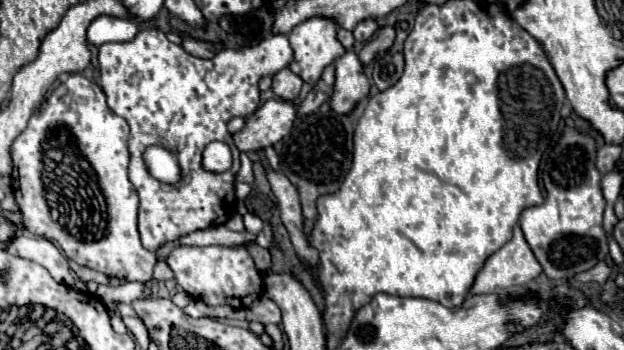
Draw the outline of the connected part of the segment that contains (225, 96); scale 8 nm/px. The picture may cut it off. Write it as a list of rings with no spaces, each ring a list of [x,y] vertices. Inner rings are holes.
[[[142,28],[142,30],[138,32],[138,36],[136,36],[134,40],[130,40],[130,42],[116,42],[116,44],[102,44],[102,46],[100,46],[100,52],[98,52],[98,62],[100,62],[100,86],[102,86],[104,94],[108,96],[108,106],[110,106],[110,110],[112,110],[114,114],[122,116],[130,127],[130,138],[128,140],[128,148],[130,148],[130,182],[134,184],[134,188],[136,188],[136,192],[138,192],[138,196],[140,196],[138,230],[140,230],[142,246],[144,246],[146,250],[158,250],[164,242],[170,242],[170,240],[174,240],[174,238],[178,238],[178,236],[182,236],[182,234],[194,232],[194,230],[202,230],[202,228],[208,228],[208,226],[220,226],[220,224],[224,224],[224,222],[228,220],[228,216],[236,210],[234,176],[236,176],[236,172],[238,172],[238,168],[240,168],[240,150],[234,146],[232,134],[226,130],[226,124],[228,124],[228,120],[234,118],[234,116],[240,116],[240,118],[246,118],[246,114],[250,116],[250,114],[259,107],[260,103],[258,80],[260,80],[262,76],[274,76],[276,72],[280,72],[282,68],[286,68],[290,60],[292,60],[292,48],[290,48],[288,38],[286,38],[284,34],[272,34],[272,36],[264,38],[262,42],[258,42],[258,44],[254,44],[254,46],[224,48],[224,50],[220,50],[220,52],[218,52],[214,58],[210,58],[210,60],[202,60],[202,58],[190,56],[188,52],[184,52],[184,48],[182,48],[180,44],[172,44],[172,42],[166,38],[166,34],[164,34],[162,30],[158,30],[158,28]],[[214,140],[226,142],[226,144],[230,146],[230,150],[232,150],[232,168],[226,170],[226,172],[220,172],[220,174],[210,172],[210,170],[206,170],[206,168],[202,166],[202,152],[204,152],[204,148],[206,148],[210,142],[214,142]],[[164,142],[166,142],[168,150],[176,152],[176,158],[178,158],[178,162],[180,162],[182,178],[180,178],[180,182],[176,182],[176,184],[164,184],[164,182],[154,180],[154,178],[148,174],[148,170],[146,170],[146,166],[144,166],[144,160],[142,160],[142,152],[146,150],[146,146],[152,146],[152,144],[162,144],[162,146],[164,146]]]

